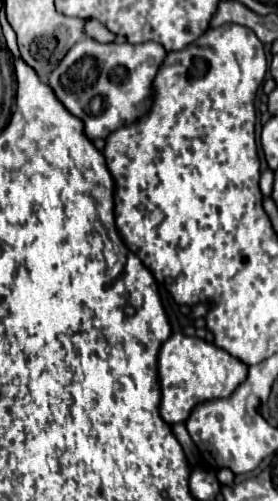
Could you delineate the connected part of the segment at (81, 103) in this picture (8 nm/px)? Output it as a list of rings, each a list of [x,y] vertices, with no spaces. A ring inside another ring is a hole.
[[[84,37],[50,73],[48,85],[54,89],[62,105],[84,121],[88,139],[106,139],[108,133],[114,133],[124,125],[132,125],[132,121],[148,113],[154,99],[154,77],[164,57],[166,49],[154,41],[132,45],[98,43],[92,37]]]

